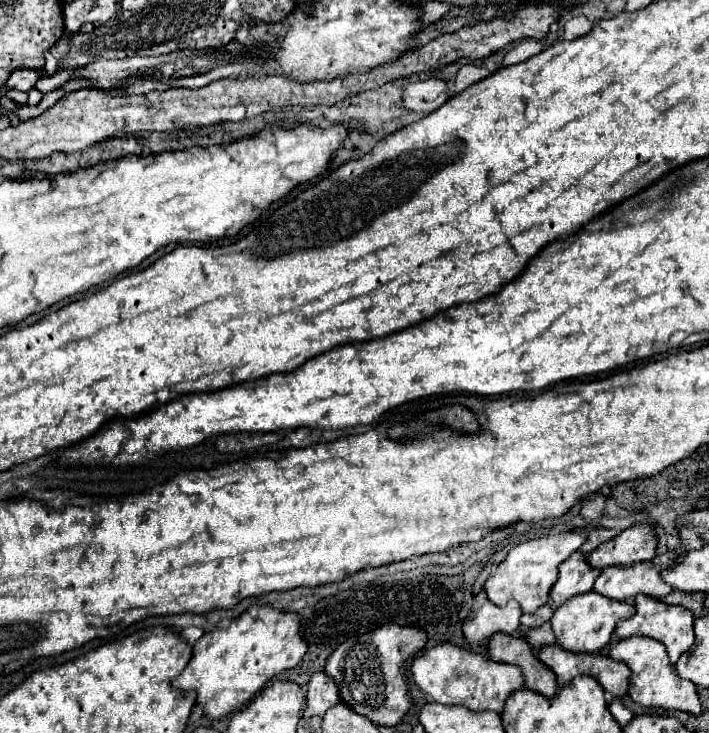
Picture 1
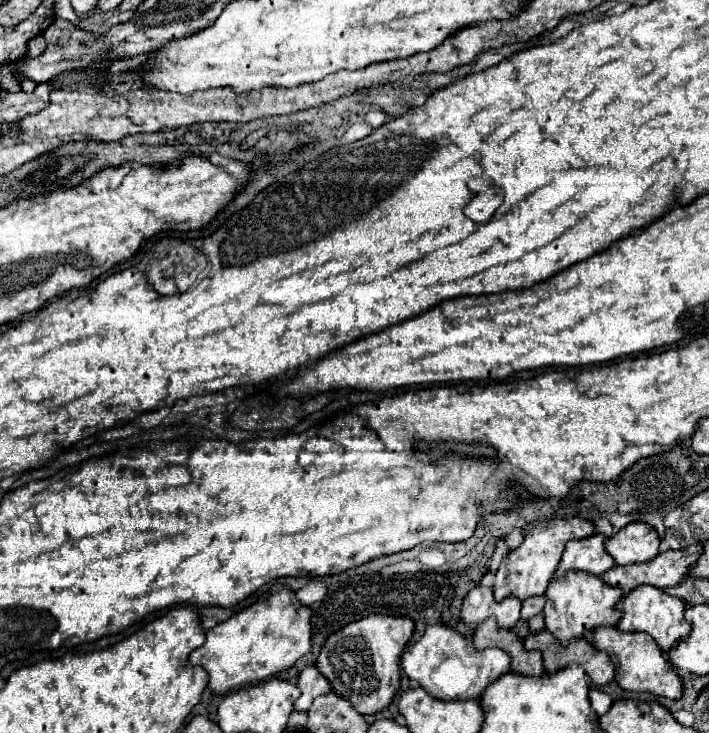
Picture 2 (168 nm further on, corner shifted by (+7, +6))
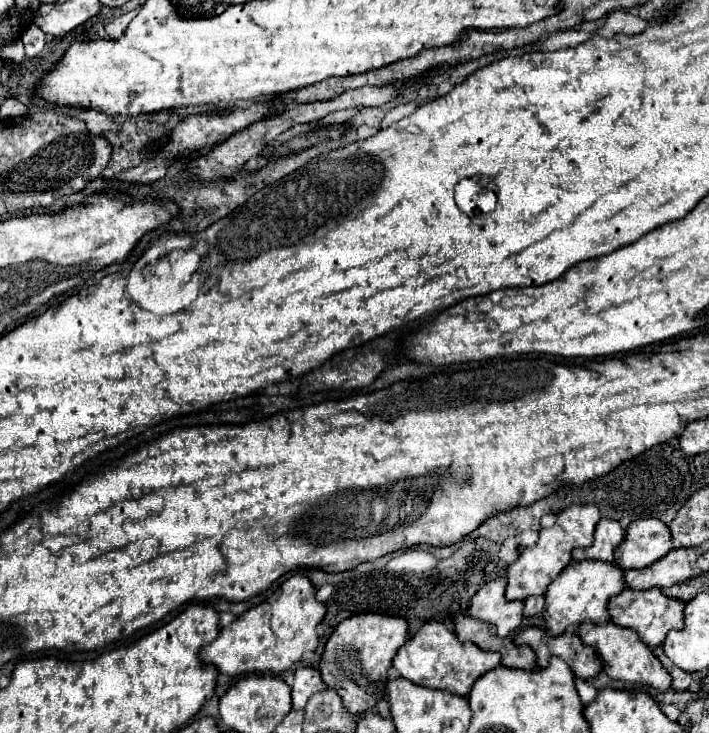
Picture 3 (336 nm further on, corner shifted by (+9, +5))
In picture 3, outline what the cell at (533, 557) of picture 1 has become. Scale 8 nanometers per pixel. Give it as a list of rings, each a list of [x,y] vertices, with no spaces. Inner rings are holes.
[[[572,504],[566,510],[558,514],[558,520],[552,528],[542,528],[538,542],[534,546],[528,546],[520,552],[518,560],[514,564],[508,564],[506,568],[506,600],[526,600],[534,594],[544,594],[548,584],[560,574],[560,570],[572,560],[570,552],[578,546],[590,546],[594,528],[600,520],[596,506],[586,504]]]

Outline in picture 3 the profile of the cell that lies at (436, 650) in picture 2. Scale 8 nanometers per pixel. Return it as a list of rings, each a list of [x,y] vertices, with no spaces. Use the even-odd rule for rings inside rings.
[[[428,622],[424,624],[414,638],[410,638],[394,656],[394,668],[400,672],[402,678],[434,688],[434,690],[448,690],[456,696],[468,696],[474,682],[486,674],[488,670],[494,670],[500,666],[500,654],[498,652],[486,652],[470,642],[460,642],[454,632],[450,632],[442,622]]]

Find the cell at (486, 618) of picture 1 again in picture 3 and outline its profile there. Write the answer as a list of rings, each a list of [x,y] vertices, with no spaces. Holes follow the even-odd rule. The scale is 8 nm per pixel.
[[[504,578],[492,580],[474,594],[468,606],[468,616],[494,624],[498,628],[498,636],[510,636],[512,632],[518,630],[524,608],[524,602],[520,600],[508,602],[504,598],[504,588],[506,588]]]

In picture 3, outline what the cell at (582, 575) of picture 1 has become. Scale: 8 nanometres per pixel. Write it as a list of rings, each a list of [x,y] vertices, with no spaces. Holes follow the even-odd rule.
[[[600,520],[594,532],[594,544],[590,548],[577,549],[572,552],[572,560],[602,560],[602,562],[614,562],[614,546],[618,546],[624,538],[624,530],[614,520]]]

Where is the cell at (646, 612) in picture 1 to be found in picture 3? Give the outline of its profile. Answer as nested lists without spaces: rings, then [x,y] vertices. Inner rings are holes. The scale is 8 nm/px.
[[[626,588],[618,596],[610,598],[608,612],[610,612],[614,624],[636,630],[638,636],[650,648],[662,644],[670,630],[682,630],[682,626],[684,626],[684,602],[678,602],[676,598],[664,596],[658,588],[650,588],[650,590],[630,590],[630,588]]]

